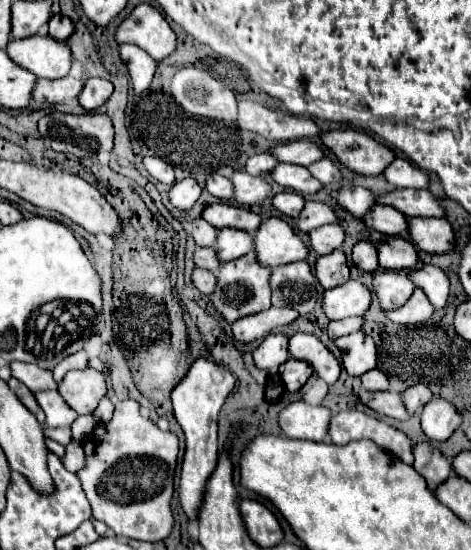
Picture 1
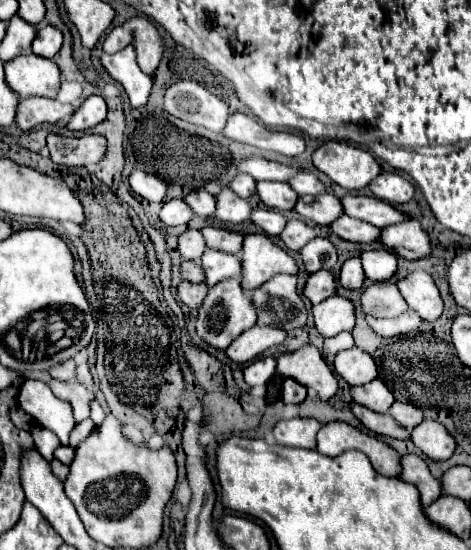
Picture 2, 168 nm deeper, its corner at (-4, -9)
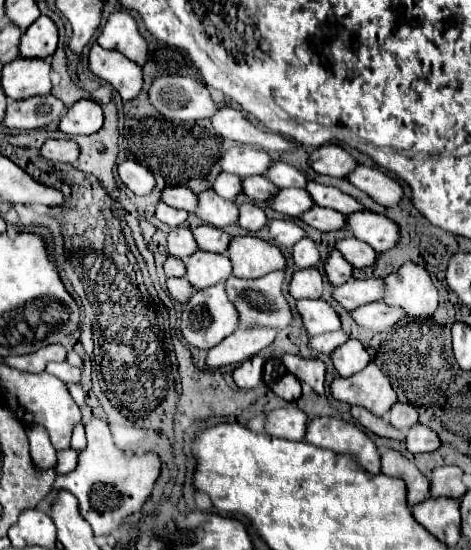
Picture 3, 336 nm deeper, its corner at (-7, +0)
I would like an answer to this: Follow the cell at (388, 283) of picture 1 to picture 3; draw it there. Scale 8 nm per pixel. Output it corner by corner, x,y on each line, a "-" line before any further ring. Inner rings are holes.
349,279
347,283
333,287
333,299
347,311
355,307
381,301
383,295
383,281
381,279

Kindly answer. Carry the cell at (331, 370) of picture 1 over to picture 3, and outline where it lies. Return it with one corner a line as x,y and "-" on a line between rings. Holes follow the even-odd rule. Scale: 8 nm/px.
283,355
283,363
301,383
307,383
315,393
323,393
325,363
319,359
303,359
299,355

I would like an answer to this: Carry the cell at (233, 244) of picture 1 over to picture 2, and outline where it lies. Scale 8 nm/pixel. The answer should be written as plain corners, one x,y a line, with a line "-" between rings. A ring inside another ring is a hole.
216,250
204,252
202,266
204,266
204,272
206,272
208,284
218,284
220,280
240,276
240,258
228,256
224,252
216,252

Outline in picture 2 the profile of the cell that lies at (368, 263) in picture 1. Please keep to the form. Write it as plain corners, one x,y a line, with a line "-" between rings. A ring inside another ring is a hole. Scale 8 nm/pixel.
350,258
342,264
342,270
340,270
340,284
344,288
350,288
350,290
358,290
362,288
366,282
366,276
364,276
364,270
362,270
362,264
360,264
360,258

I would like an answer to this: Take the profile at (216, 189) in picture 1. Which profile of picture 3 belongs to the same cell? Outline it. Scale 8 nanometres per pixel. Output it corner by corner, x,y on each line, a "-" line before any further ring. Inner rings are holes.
165,187
161,191
161,201
167,203
169,207
175,209
185,209
185,211
195,211
197,207
197,195
189,191
187,187

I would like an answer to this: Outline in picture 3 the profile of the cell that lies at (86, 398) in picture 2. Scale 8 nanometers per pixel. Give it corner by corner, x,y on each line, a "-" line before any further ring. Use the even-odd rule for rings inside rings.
77,425
73,431
73,439
71,439
71,449
75,449
77,453
81,453
85,447
85,429
83,425

